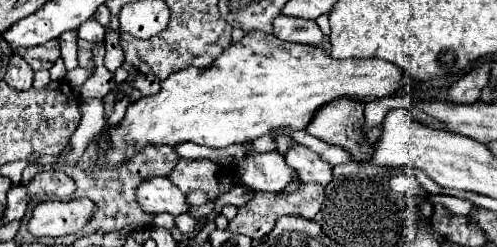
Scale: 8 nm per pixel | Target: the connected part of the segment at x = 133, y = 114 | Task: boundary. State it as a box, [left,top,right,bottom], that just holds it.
[99,31,403,165]

